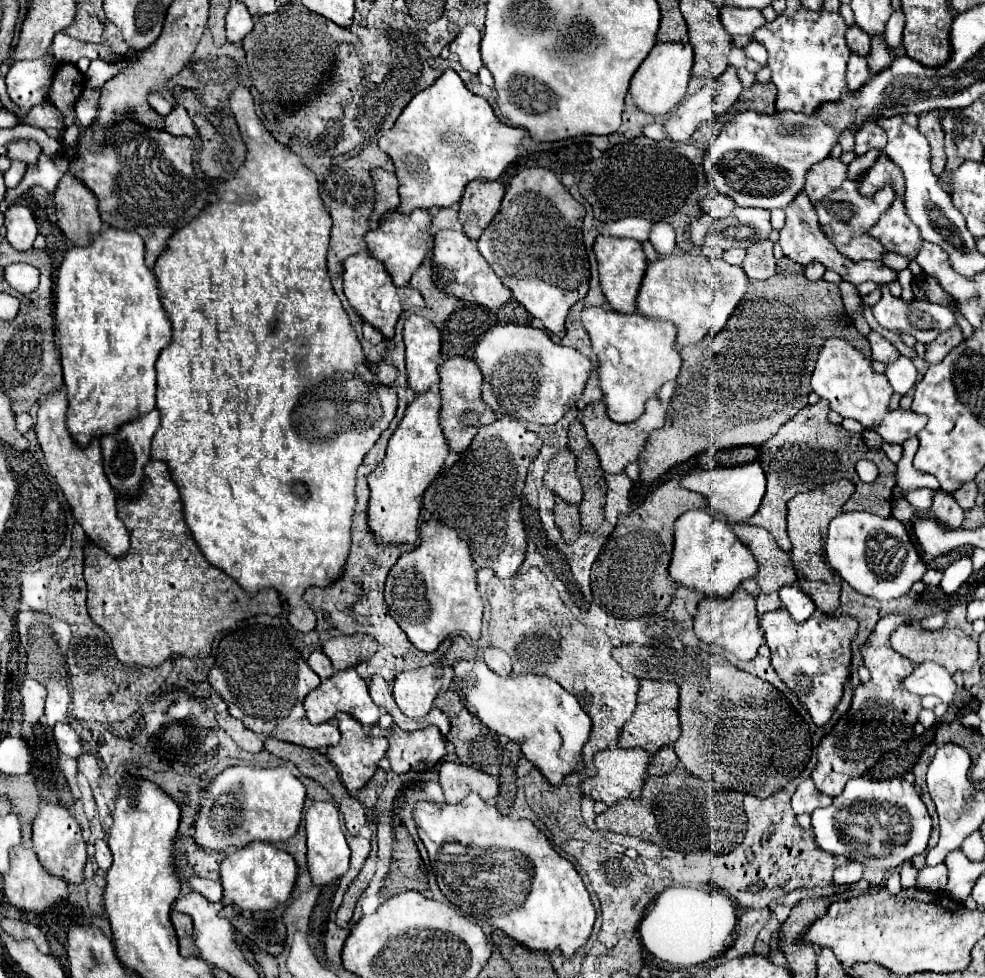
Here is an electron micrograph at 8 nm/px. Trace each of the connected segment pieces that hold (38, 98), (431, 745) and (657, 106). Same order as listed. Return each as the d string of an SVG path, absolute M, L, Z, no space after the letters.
M48 52L38 60L20 60L10 66L6 74L6 92L22 114L28 114L36 104L48 102L48 88L54 76L54 70L48 66L52 58L54 56Z
M390 726L386 738L390 742L386 758L396 774L432 770L446 756L446 744L436 726L416 732L404 732L398 726Z
M656 42L652 52L644 58L644 64L634 72L630 80L630 94L634 98L634 104L654 116L666 116L672 108L678 106L678 102L686 94L686 86L692 72L692 46L680 44L680 42Z

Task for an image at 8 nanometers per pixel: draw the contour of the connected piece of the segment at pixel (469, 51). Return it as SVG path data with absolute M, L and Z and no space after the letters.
M472 24L464 26L456 40L450 44L450 52L458 56L458 62L462 64L464 70L470 74L478 74L482 68L482 58L480 58L480 30Z

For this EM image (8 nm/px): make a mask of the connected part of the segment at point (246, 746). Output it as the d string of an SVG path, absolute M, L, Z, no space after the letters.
M228 712L216 714L216 720L220 724L222 730L226 730L230 734L230 738L246 752L260 752L264 748L264 742L258 734L254 734L252 730L248 730L240 720L232 718Z

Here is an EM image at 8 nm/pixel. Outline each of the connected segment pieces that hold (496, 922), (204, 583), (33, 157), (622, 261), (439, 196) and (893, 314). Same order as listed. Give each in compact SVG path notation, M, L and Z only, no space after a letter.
M468 794L456 806L418 802L414 820L430 862L436 864L432 870L440 872L440 876L472 876L472 872L480 872L482 864L500 864L504 868L504 862L508 864L508 860L512 860L512 864L526 856L532 860L532 892L528 894L528 900L516 908L516 912L508 912L508 916L492 916L492 920L488 920L490 926L502 930L528 950L560 950L566 958L572 958L576 950L586 944L596 920L588 890L572 862L562 858L530 820L502 816L478 794Z
M150 460L144 466L146 478L142 494L136 498L118 498L118 512L120 520L130 532L132 548L124 558L114 560L96 544L88 544L84 548L84 578L88 584L88 614L90 618L106 630L112 638L114 652L120 662L136 664L146 668L158 668L170 656L186 656L186 658L206 658L212 652L212 640L218 632L232 628L234 624L256 616L256 614L270 614L278 616L282 612L282 604L276 590L262 590L254 596L254 608L250 606L250 596L220 568L212 566L200 548L196 546L194 538L188 540L188 526L184 522L182 500L178 494L176 484L170 478L168 466L160 460Z
M16 140L16 142L8 144L8 158L10 160L20 160L26 166L36 166L38 156L40 156L40 148L32 140Z
M598 236L594 242L594 254L598 260L598 274L600 274L600 288L614 312L632 314L636 312L636 294L640 282L646 272L646 256L642 252L640 242L628 238L612 238L612 236Z
M446 70L430 88L422 90L398 116L396 124L380 136L380 148L392 158L396 178L400 180L400 212L408 214L416 208L450 208L460 202L460 196L472 180L498 180L504 168L518 156L518 144L524 130L502 124L490 104L472 94L454 70Z
M886 286L882 288L882 300L874 306L874 318L886 330L908 332L922 344L936 340L940 332L956 324L950 308L938 306L928 300L906 304L902 298L892 296Z

